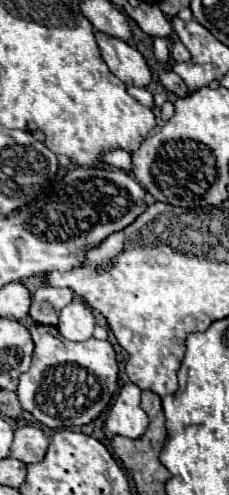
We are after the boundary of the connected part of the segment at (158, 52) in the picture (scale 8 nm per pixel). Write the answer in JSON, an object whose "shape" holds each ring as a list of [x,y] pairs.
{"shape":[[[155,37],[153,39],[153,47],[155,47],[155,57],[159,63],[171,63],[171,57],[169,57],[169,43],[161,37]]]}

